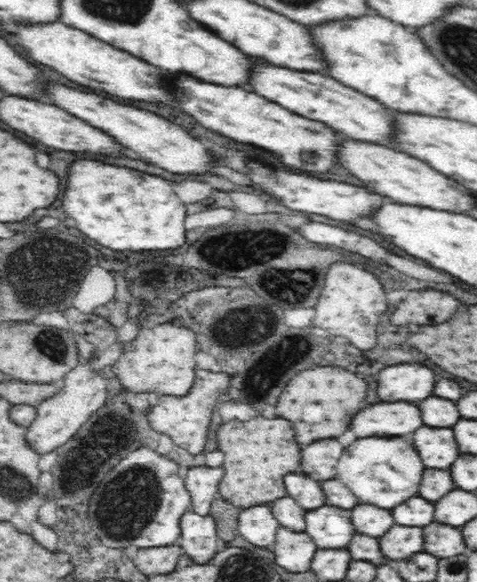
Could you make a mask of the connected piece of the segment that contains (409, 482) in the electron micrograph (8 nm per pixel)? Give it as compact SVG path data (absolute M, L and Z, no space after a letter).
M361 437L343 451L335 473L360 504L395 509L418 495L425 470L426 466L411 441L403 437Z

